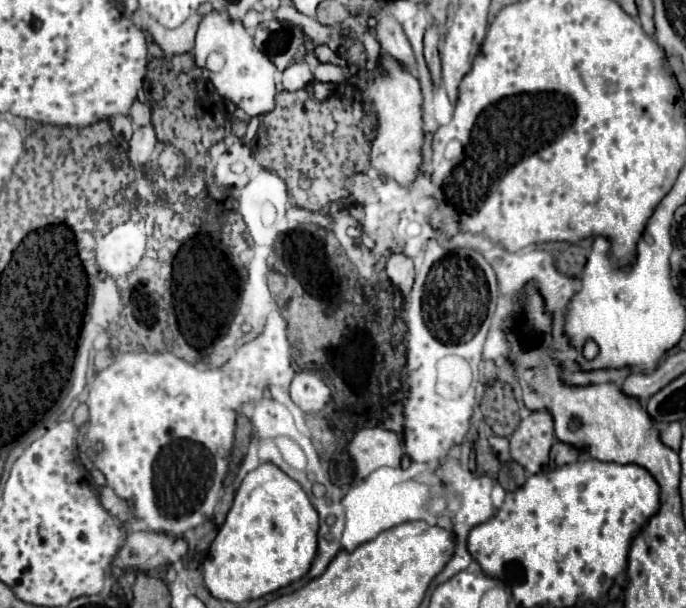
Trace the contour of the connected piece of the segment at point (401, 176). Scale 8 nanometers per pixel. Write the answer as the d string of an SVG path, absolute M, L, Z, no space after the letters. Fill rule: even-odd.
M385 57L381 61L381 69L373 79L367 79L365 71L361 69L353 81L357 81L363 87L363 99L379 117L379 131L371 149L371 167L403 187L411 185L421 171L423 163L421 149L425 139L419 81L391 57Z

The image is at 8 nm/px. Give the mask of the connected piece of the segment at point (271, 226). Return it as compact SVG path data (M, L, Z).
M261 171L257 173L237 195L239 199L239 215L243 217L247 229L249 229L249 235L253 237L253 241L257 245L265 245L265 247L271 247L279 235L277 231L277 225L279 221L285 217L287 209L289 209L289 199L287 199L287 187L285 187L285 181L271 173L271 171Z

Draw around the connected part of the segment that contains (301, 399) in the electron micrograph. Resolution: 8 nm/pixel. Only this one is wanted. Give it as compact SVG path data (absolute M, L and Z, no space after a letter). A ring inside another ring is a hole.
M299 371L291 381L289 393L303 413L317 413L329 401L329 387L319 371Z

